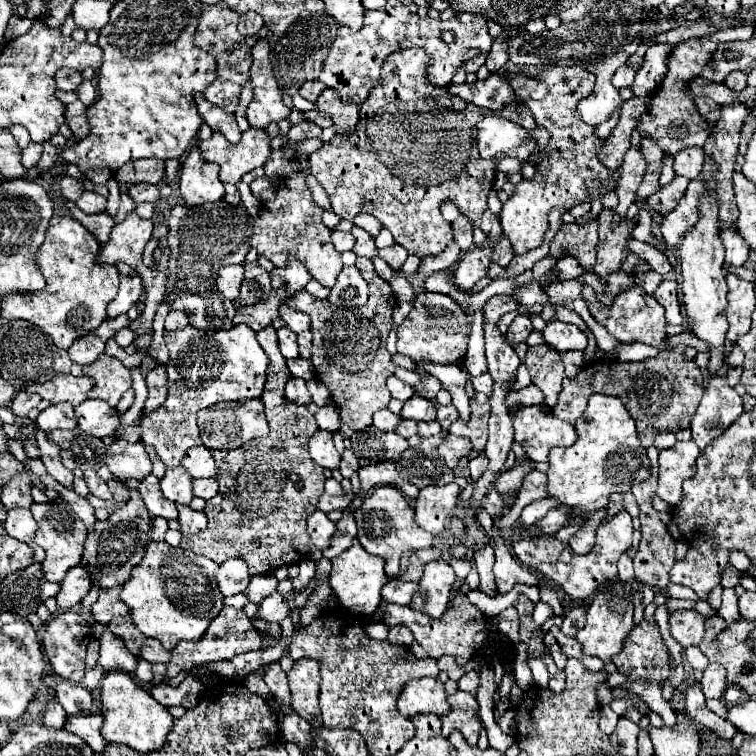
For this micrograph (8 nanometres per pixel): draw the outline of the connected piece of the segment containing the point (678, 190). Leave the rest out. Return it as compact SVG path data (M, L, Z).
M675 176L671 184L667 186L661 186L655 194L651 194L647 200L645 200L645 206L657 214L669 214L671 210L675 210L675 206L679 204L679 198L685 194L689 186L689 180L683 178L683 176Z

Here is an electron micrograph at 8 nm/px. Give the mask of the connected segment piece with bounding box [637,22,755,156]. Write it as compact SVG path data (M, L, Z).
M746 22L744 25L737 23L714 34L693 37L685 42L678 43L668 59L668 70L663 82L651 94L647 110L645 110L645 114L641 116L641 120L637 124L639 134L643 138L655 138L657 144L665 150L665 154L671 154L671 156L675 156L677 152L681 152L687 146L703 146L705 140L709 138L713 126L709 126L699 116L693 100L685 96L685 92L683 92L684 84L703 71L707 65L707 59L710 59L719 43L748 40L753 36L754 27L755 24L751 22Z

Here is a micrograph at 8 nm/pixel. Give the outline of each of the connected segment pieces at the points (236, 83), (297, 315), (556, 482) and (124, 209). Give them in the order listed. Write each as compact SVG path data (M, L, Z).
M225 2L213 4L213 6L205 6L201 8L201 18L197 24L197 32L195 32L195 46L207 50L217 64L217 78L213 80L213 84L203 92L203 96L219 106L225 112L235 112L237 104L239 104L239 96L241 96L241 88L245 86L245 82L249 80L249 68L251 68L251 48L245 44L245 36L239 34L237 30L239 24L239 14L229 10L229 6Z
M281 304L279 316L281 316L281 320L285 322L285 326L287 326L291 332L295 332L295 334L299 334L299 332L303 332L303 330L309 330L309 328L311 328L309 316L307 316L307 314L303 314L303 312L291 310L287 304Z
M593 394L585 414L573 428L577 432L577 442L571 448L551 450L547 470L547 496L569 506L569 518L601 510L613 492L623 494L631 490L633 482L651 476L647 472L651 464L637 438L635 422L619 398Z
M121 194L121 204L119 204L119 214L115 218L115 222L121 222L127 214L131 214L135 210L135 202L127 196L127 194Z

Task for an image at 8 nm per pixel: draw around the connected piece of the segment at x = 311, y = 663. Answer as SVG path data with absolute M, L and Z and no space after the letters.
M301 658L287 672L287 678L297 714L313 728L319 728L323 724L319 710L319 664L311 658Z

